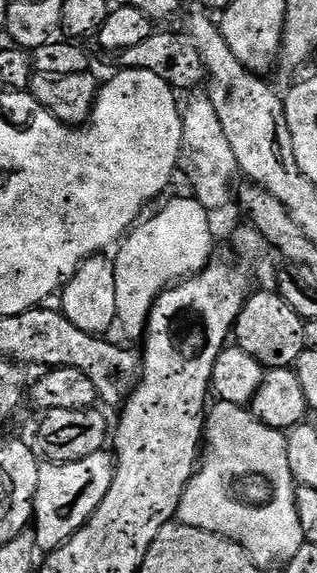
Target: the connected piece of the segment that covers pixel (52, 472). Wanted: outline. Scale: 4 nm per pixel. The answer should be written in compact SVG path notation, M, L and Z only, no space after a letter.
M103 451L96 455L88 455L75 461L59 461L57 463L42 463L38 467L38 482L34 496L34 515L32 528L34 543L43 554L55 553L61 545L104 503L104 495L108 495L108 487L112 487L116 458L113 452Z

